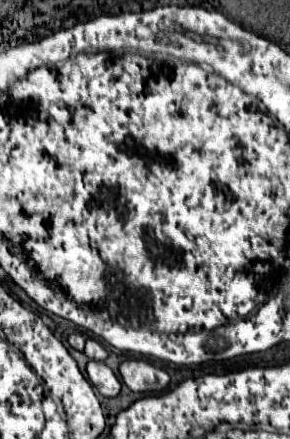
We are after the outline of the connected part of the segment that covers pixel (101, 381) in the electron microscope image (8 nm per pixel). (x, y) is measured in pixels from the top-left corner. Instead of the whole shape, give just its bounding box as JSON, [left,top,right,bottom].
[87,361,121,397]

